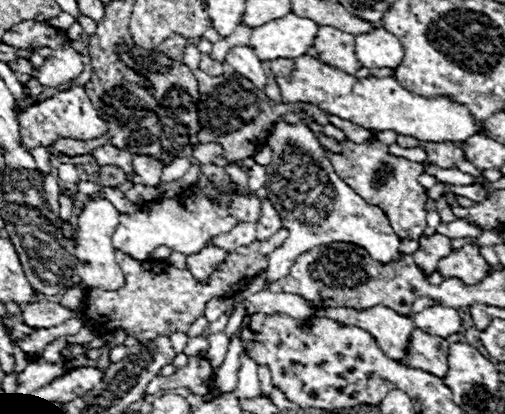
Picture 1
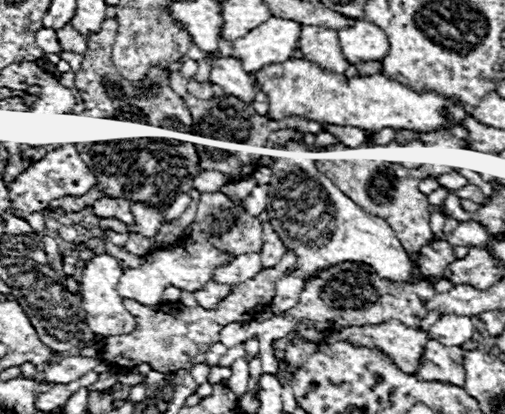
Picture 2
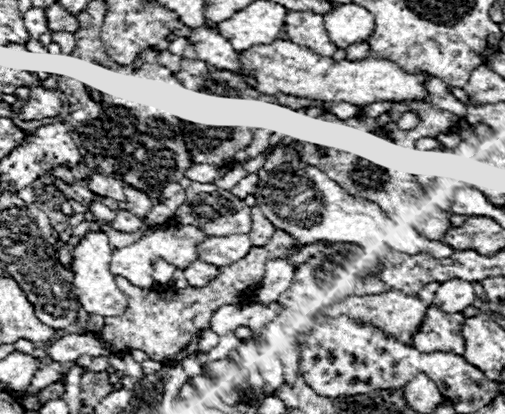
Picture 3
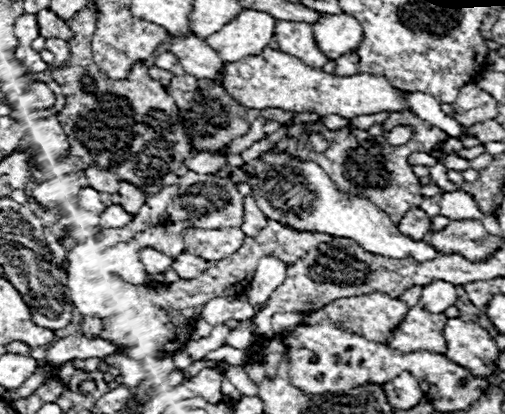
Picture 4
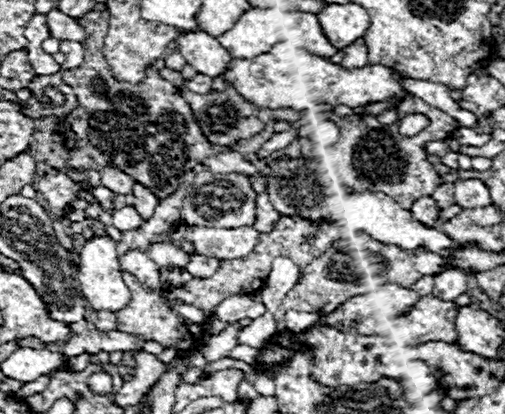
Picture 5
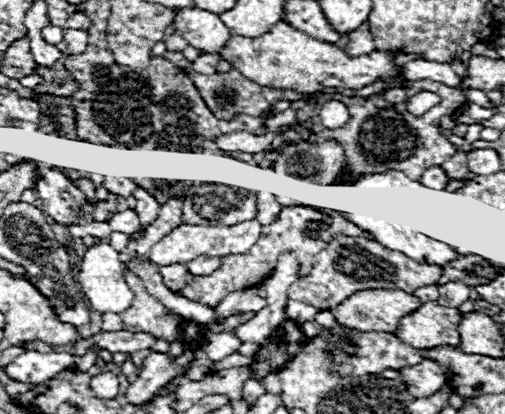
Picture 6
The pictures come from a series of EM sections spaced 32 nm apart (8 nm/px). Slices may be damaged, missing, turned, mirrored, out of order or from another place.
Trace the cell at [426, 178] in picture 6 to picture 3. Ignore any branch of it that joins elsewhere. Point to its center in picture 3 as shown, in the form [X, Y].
[432, 222]

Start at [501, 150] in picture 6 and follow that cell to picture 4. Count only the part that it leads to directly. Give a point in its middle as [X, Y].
[498, 181]

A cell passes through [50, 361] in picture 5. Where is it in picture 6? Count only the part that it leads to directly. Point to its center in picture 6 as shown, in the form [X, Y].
[30, 367]

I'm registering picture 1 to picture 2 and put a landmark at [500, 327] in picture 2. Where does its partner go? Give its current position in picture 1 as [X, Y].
[486, 323]

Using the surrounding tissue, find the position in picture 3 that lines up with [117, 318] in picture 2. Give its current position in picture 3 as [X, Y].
[110, 298]

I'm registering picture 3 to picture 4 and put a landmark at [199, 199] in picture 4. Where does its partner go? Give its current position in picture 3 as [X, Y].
[205, 207]

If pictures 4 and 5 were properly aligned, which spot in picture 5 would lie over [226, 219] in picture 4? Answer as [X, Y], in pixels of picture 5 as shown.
[240, 219]

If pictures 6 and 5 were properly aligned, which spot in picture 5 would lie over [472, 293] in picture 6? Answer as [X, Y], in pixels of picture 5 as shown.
[467, 283]

